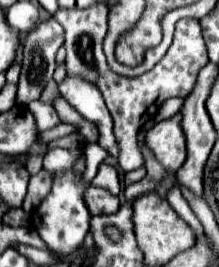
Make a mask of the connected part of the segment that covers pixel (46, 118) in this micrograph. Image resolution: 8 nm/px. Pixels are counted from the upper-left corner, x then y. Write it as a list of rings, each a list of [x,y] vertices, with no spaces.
[[[33,100],[31,104],[27,104],[27,108],[35,116],[35,124],[37,124],[39,132],[45,132],[45,130],[53,128],[55,124],[59,124],[59,116],[51,104],[45,104],[41,100]]]

